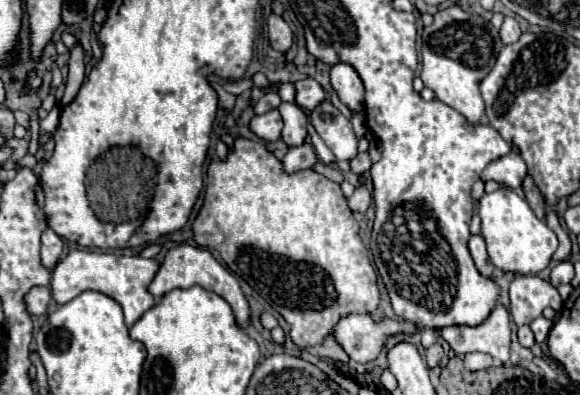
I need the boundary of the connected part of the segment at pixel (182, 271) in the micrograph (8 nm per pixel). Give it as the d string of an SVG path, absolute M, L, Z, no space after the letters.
M176 245L172 249L168 249L164 261L160 263L160 269L156 271L152 283L148 285L148 291L154 295L154 299L160 299L166 291L172 291L174 287L190 287L190 285L200 285L204 287L206 291L212 291L216 295L220 295L222 299L226 299L236 315L236 321L240 327L244 327L248 321L250 321L250 307L248 307L248 301L240 289L240 283L238 279L228 271L224 269L216 259L214 255L208 251L208 249L202 249L202 247L194 247L194 245Z

